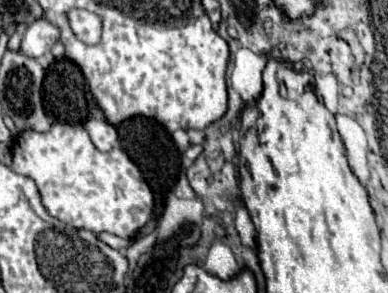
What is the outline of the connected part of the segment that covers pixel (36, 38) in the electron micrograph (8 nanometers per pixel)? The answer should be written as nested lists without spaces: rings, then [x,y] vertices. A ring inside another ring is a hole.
[[[40,19],[40,21],[34,21],[28,31],[24,33],[22,37],[22,47],[20,51],[28,57],[42,57],[46,53],[50,53],[50,49],[54,47],[54,43],[58,41],[58,29],[46,21],[46,19]]]

